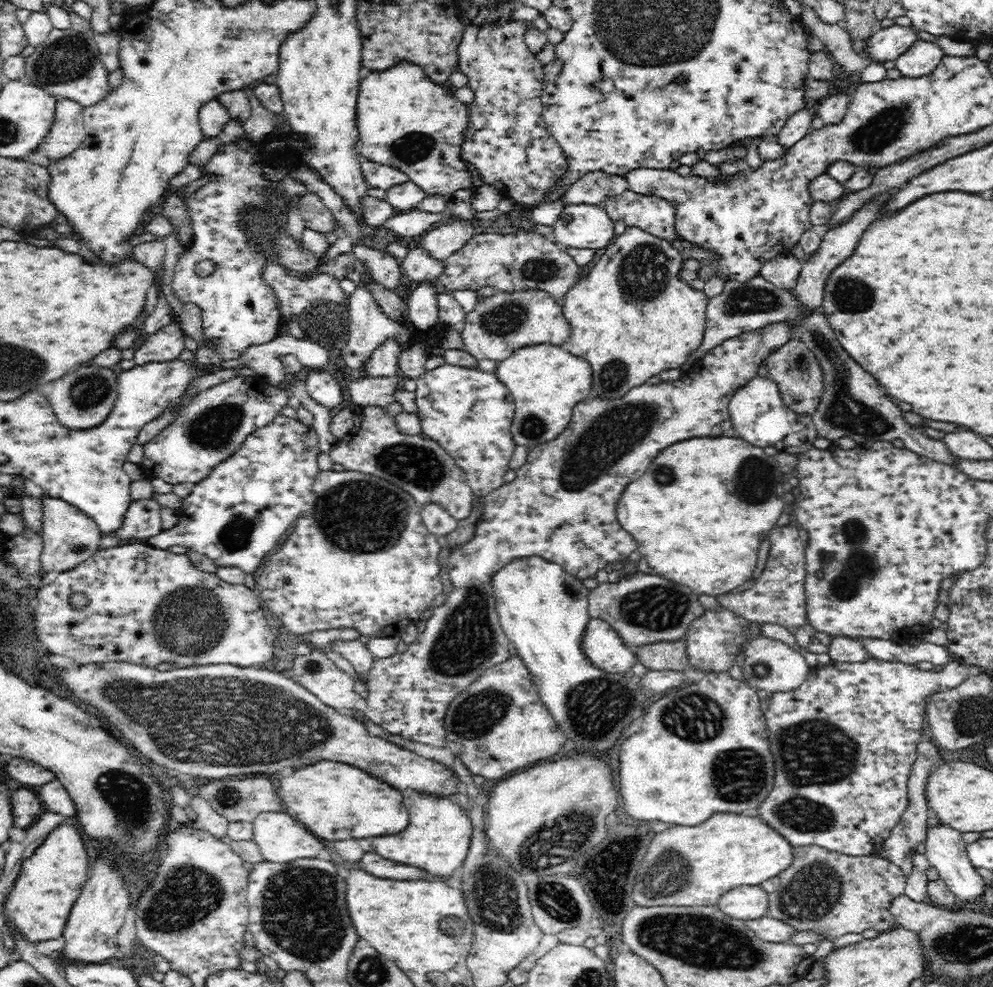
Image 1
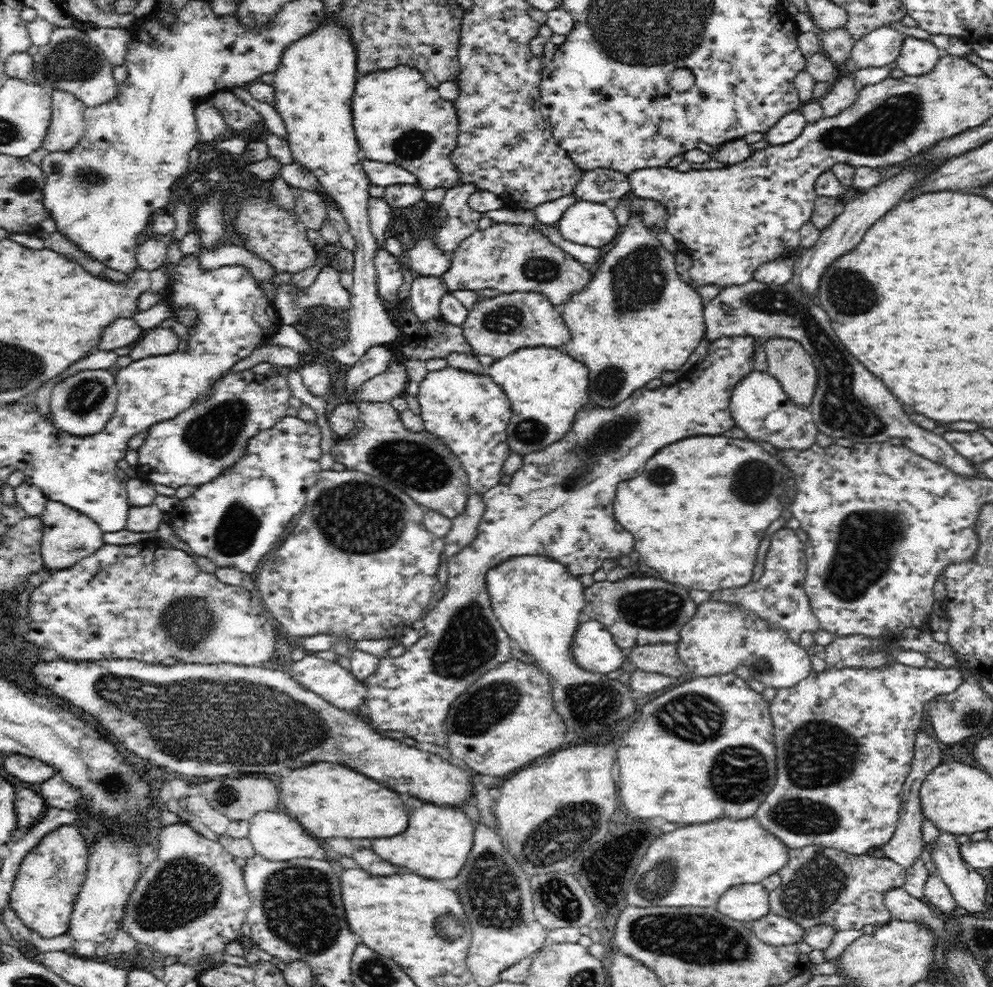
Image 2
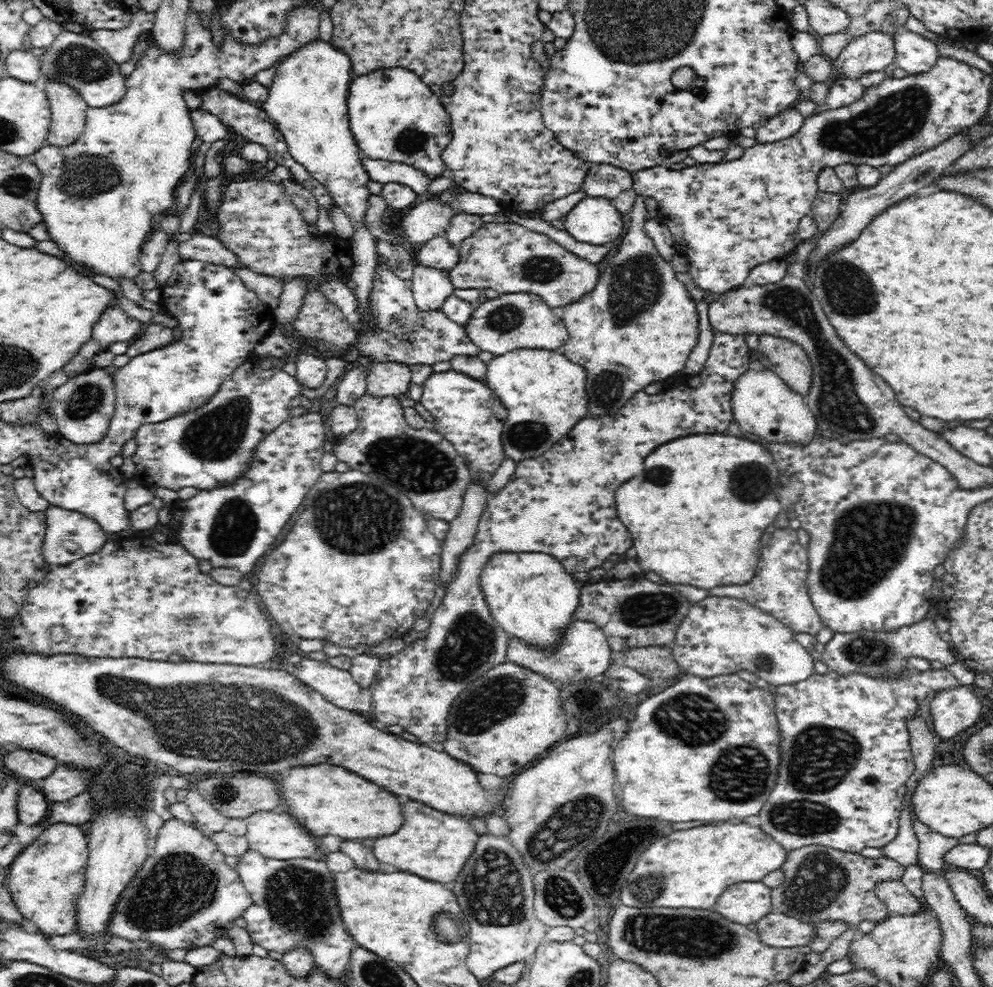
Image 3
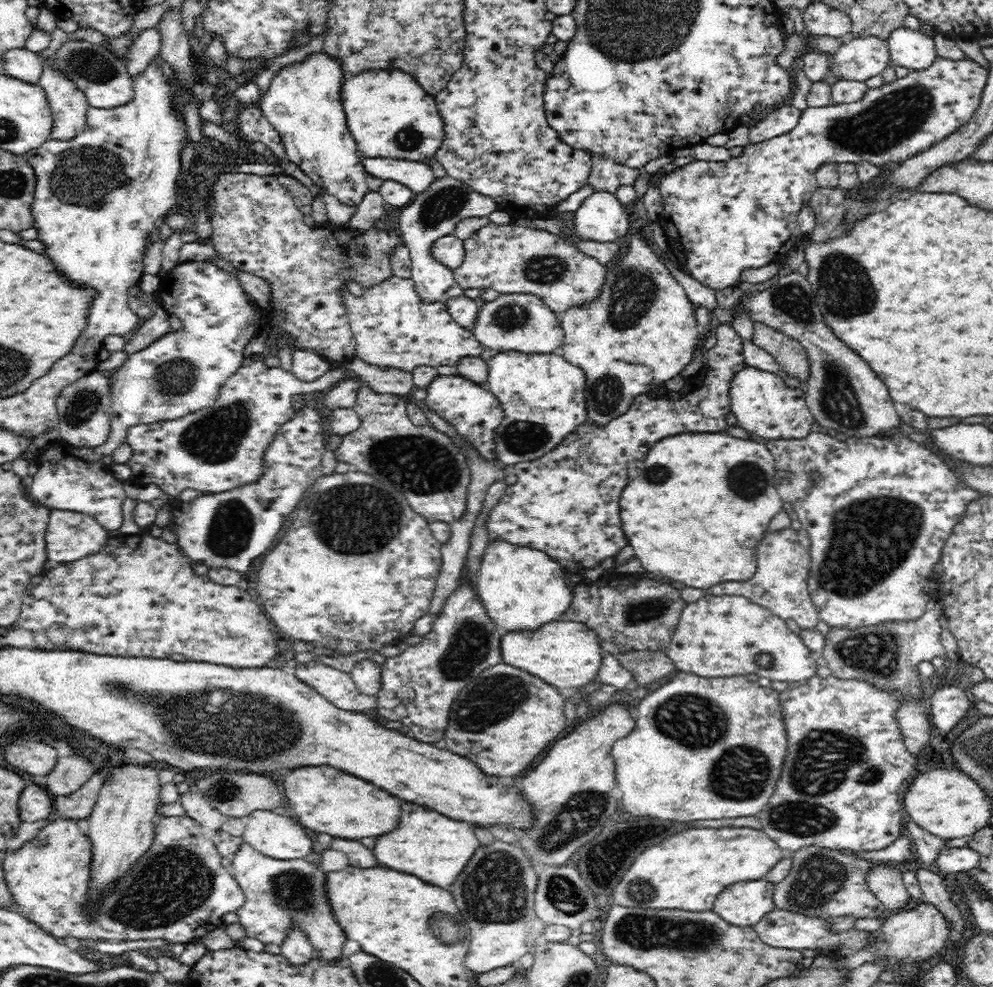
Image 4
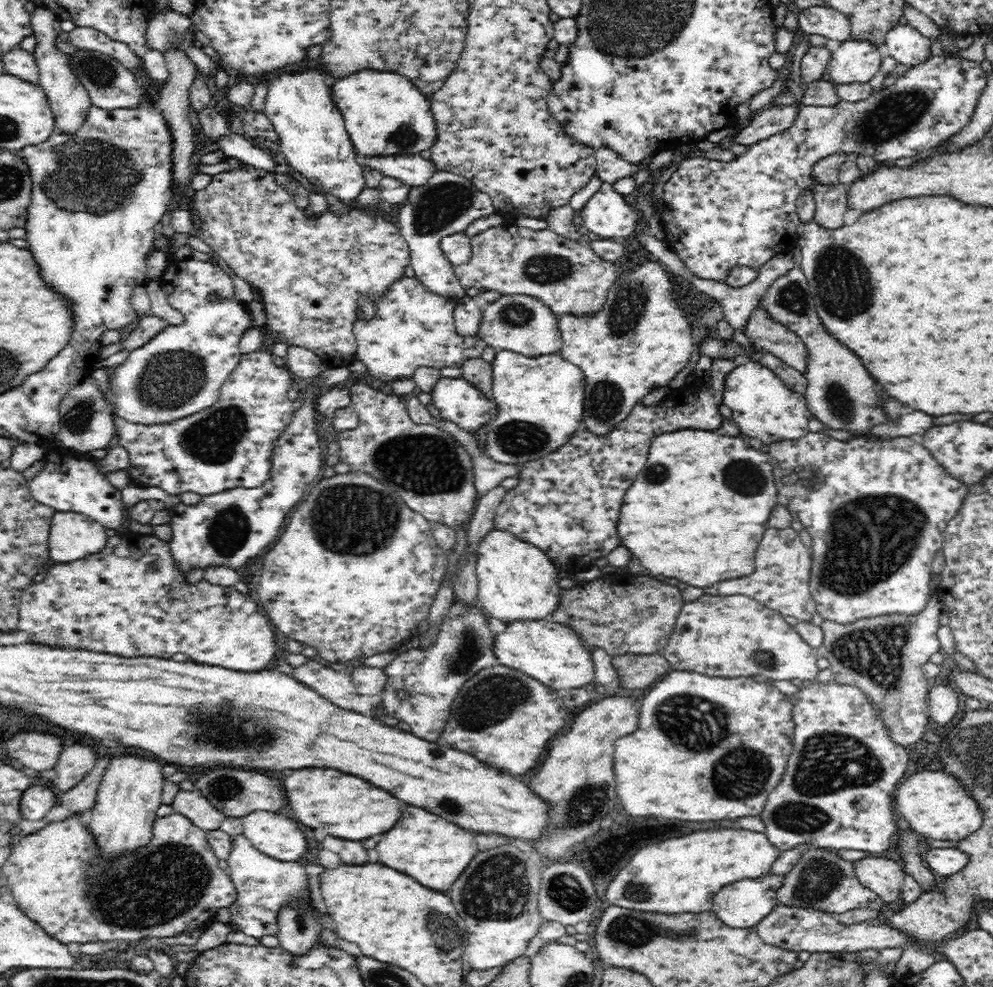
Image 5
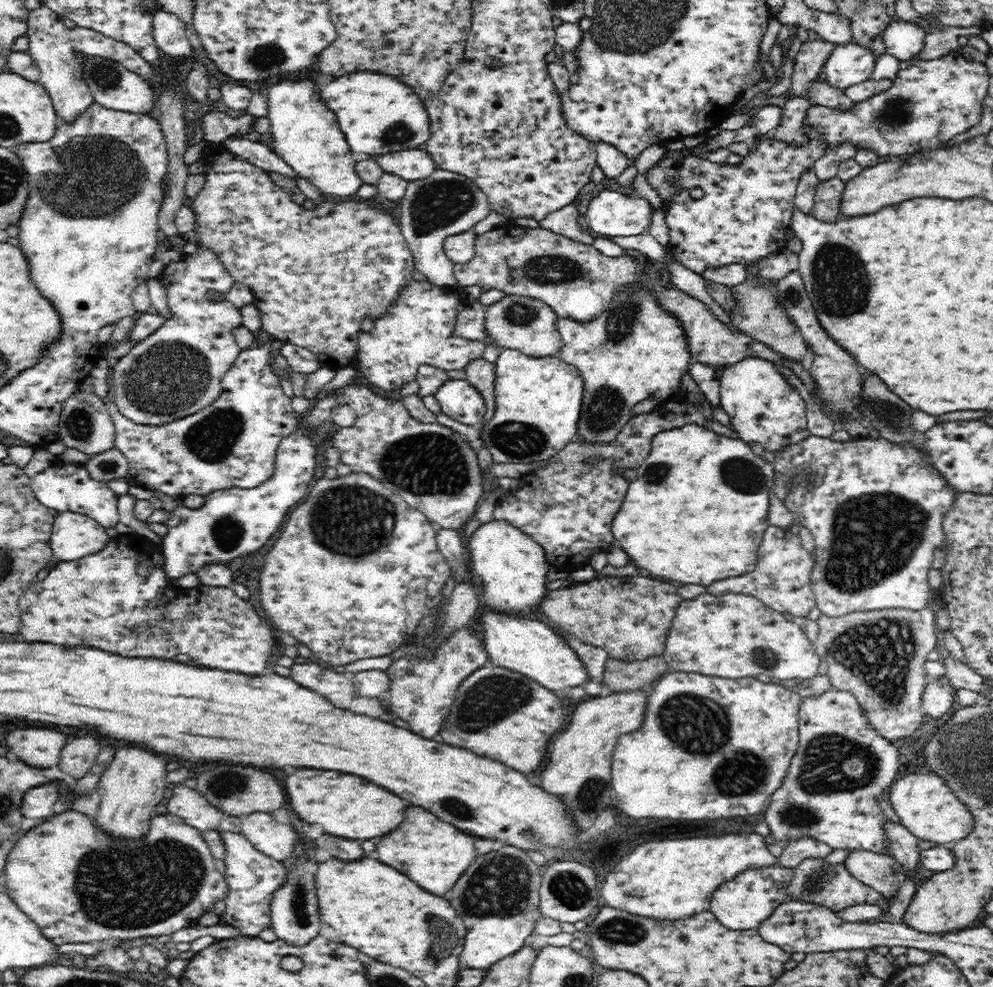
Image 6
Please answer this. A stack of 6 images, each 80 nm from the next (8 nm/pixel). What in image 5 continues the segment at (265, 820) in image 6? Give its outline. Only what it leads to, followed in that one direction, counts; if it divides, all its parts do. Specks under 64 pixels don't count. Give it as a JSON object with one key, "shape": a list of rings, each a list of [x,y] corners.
{"shape":[[[254,811],[241,819],[242,834],[253,847],[276,860],[296,861],[308,848],[298,824],[284,814]]]}

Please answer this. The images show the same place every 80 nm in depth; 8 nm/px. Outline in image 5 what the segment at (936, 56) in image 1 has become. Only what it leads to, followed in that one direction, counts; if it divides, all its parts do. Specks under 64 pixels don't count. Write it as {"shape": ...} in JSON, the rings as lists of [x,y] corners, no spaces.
{"shape":[[[898,24],[889,29],[883,50],[897,64],[912,67],[932,58],[932,39],[918,32],[912,25]]]}

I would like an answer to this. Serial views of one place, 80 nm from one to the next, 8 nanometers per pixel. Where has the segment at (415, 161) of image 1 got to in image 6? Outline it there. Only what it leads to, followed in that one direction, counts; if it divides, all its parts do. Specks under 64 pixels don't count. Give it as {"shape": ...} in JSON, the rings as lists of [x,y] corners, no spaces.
{"shape":[[[358,71],[348,73],[346,76],[334,77],[329,84],[317,90],[318,96],[328,106],[330,112],[338,116],[337,120],[342,132],[350,144],[351,152],[364,152],[364,154],[381,155],[390,152],[418,149],[431,136],[429,115],[424,108],[423,100],[400,80],[392,76],[382,76],[372,71]]]}

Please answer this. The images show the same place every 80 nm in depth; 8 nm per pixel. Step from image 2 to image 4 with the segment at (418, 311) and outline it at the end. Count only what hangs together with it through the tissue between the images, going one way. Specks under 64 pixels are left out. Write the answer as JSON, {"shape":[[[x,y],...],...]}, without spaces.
{"shape":[[[442,178],[442,180],[436,180],[434,184],[428,186],[424,192],[415,194],[416,198],[412,200],[408,208],[402,210],[402,214],[399,217],[399,235],[404,240],[406,247],[410,249],[410,258],[412,262],[411,266],[411,279],[414,281],[415,287],[418,289],[419,296],[422,296],[423,300],[426,301],[447,301],[451,298],[460,296],[463,294],[463,288],[456,282],[453,270],[448,268],[447,265],[442,264],[439,260],[436,260],[432,253],[432,246],[441,237],[449,236],[454,232],[455,228],[462,222],[462,220],[468,217],[485,217],[492,214],[497,210],[497,204],[492,197],[484,196],[479,192],[474,192],[468,185],[462,181],[456,180],[456,178]]]}

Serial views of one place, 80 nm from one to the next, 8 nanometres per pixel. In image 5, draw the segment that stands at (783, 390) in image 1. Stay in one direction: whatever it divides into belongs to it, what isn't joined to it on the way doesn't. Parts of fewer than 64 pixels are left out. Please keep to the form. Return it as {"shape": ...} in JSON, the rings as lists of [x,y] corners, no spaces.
{"shape":[[[764,301],[752,310],[744,326],[744,334],[752,344],[805,374],[808,351],[803,340],[782,322],[771,317]]]}

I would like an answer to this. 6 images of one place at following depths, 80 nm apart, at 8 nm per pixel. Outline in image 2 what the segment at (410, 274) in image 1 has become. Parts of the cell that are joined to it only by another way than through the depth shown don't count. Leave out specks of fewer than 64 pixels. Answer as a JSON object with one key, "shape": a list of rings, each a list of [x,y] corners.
{"shape":[[[432,239],[418,240],[404,257],[414,276],[441,276],[451,267],[451,255],[442,252]]]}

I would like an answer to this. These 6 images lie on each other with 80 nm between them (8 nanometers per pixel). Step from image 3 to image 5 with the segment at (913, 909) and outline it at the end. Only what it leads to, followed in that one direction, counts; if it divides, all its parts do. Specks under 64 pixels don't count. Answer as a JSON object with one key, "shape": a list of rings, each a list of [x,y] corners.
{"shape":[[[867,853],[864,858],[854,861],[858,880],[872,889],[884,902],[896,902],[902,898],[904,870],[896,863],[896,857],[880,857]]]}

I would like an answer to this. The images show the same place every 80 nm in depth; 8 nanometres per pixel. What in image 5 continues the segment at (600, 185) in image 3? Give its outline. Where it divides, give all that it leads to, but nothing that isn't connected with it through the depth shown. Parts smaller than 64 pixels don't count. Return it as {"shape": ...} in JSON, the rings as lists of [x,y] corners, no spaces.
{"shape":[[[608,148],[596,149],[595,157],[595,174],[602,183],[612,185],[623,178],[632,177],[638,172],[634,164],[620,158],[618,153]]]}

